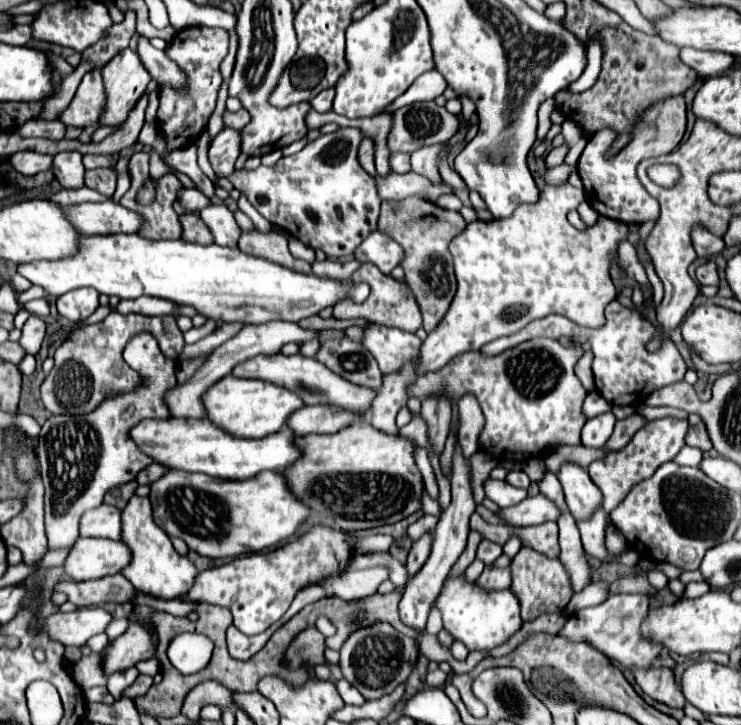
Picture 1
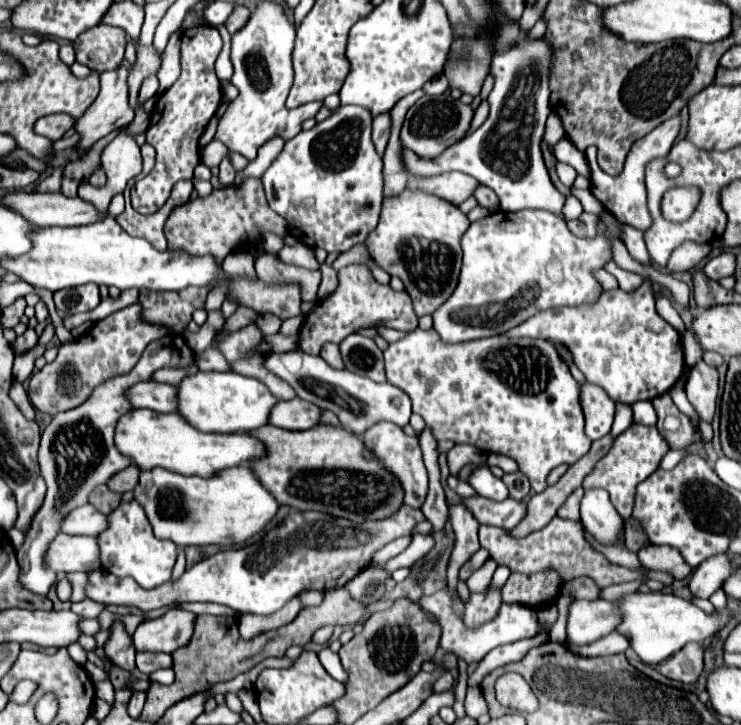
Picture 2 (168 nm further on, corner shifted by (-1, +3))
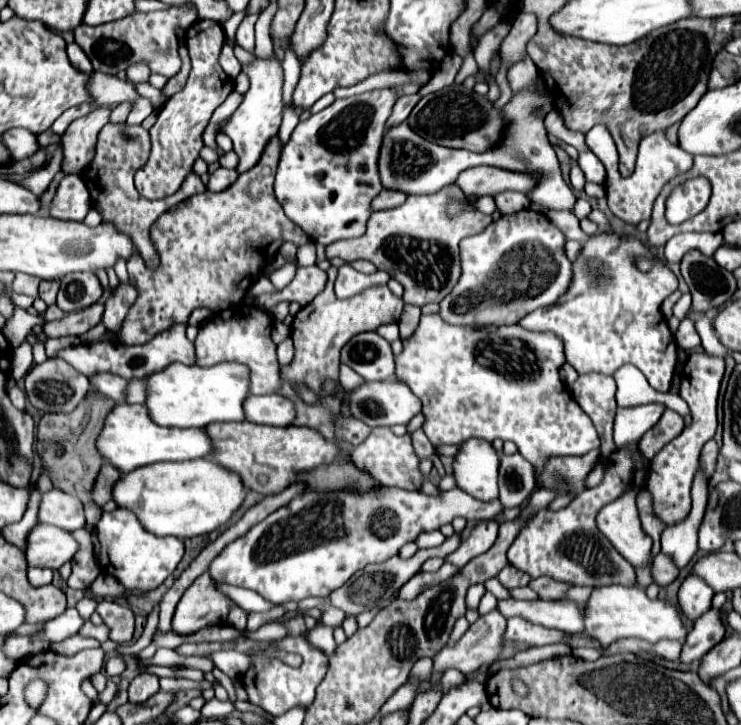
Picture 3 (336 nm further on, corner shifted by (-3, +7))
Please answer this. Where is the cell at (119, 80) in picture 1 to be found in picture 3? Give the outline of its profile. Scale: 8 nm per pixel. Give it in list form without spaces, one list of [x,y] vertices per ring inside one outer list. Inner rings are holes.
[[[97,106],[87,116],[77,118],[67,132],[61,136],[63,146],[63,172],[65,174],[79,174],[83,172],[95,158],[95,144],[97,134],[109,122],[111,108]]]

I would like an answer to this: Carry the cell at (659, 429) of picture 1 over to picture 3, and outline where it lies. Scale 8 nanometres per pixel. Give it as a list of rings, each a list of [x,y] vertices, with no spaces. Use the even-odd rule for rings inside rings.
[[[617,448],[605,460],[605,476],[599,486],[581,492],[567,508],[563,510],[539,510],[539,514],[519,532],[513,546],[507,552],[509,564],[527,572],[531,578],[551,576],[559,582],[569,582],[575,586],[609,586],[609,584],[623,584],[635,586],[635,570],[633,566],[601,536],[595,526],[597,512],[621,498],[631,490],[635,472],[635,454],[629,448]]]

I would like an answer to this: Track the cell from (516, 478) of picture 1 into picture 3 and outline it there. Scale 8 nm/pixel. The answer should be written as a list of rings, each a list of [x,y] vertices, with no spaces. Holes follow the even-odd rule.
[[[501,456],[499,500],[505,508],[525,504],[535,488],[535,470],[527,460],[523,460],[523,456]]]

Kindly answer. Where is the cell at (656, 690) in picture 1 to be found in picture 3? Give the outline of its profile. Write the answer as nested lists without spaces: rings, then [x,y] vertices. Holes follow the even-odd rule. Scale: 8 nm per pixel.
[[[711,608],[709,612],[705,612],[699,620],[695,620],[693,630],[689,632],[679,662],[681,664],[691,664],[701,660],[715,644],[719,644],[725,636],[725,624],[721,622],[719,610]]]

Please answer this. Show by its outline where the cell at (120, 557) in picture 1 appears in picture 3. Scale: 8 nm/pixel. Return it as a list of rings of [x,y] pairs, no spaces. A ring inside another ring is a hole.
[[[37,524],[31,530],[27,542],[27,564],[37,568],[57,570],[71,562],[79,550],[79,542],[71,536],[71,532],[63,532],[61,528],[47,524]]]

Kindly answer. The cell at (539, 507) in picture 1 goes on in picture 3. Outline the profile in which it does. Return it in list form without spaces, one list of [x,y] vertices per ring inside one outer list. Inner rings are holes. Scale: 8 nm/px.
[[[385,486],[369,494],[305,492],[227,544],[211,560],[207,574],[217,584],[255,590],[271,604],[299,602],[307,596],[329,596],[357,570],[367,564],[385,562],[421,532],[439,530],[439,526],[455,516],[479,522],[497,520],[501,514],[503,504],[499,500],[481,502],[461,488],[443,492],[441,496]]]

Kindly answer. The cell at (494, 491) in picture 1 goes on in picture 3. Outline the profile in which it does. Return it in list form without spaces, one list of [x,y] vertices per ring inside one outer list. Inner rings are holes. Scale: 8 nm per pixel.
[[[477,438],[463,442],[453,464],[453,476],[457,480],[457,486],[483,502],[495,500],[499,496],[497,470],[497,452],[489,442]]]

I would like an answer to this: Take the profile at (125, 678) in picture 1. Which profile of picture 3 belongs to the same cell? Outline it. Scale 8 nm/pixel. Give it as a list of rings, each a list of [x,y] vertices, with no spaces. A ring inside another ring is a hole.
[[[103,600],[97,606],[97,612],[101,614],[105,626],[109,628],[109,640],[117,644],[127,644],[133,638],[133,628],[135,628],[135,616],[131,608],[121,606],[111,600]]]

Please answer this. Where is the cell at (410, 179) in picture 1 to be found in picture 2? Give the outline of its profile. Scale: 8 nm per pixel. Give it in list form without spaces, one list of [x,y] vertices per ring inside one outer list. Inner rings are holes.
[[[447,172],[429,180],[417,180],[417,176],[409,176],[409,188],[421,188],[427,192],[433,192],[435,196],[441,196],[445,200],[449,200],[451,204],[461,204],[467,198],[473,196],[475,188],[479,186],[479,182],[469,176],[469,174],[459,174],[459,172]]]

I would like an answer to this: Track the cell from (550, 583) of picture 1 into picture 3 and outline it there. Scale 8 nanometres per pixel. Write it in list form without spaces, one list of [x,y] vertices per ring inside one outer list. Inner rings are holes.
[[[505,566],[501,572],[499,572],[499,582],[505,586],[505,588],[521,588],[521,586],[529,586],[529,582],[531,582],[531,578],[525,574],[525,572],[521,572],[521,570],[517,570],[517,568],[513,568],[513,566]]]

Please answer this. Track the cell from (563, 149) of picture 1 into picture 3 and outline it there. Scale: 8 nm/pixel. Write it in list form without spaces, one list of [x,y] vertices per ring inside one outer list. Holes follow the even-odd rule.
[[[573,164],[573,166],[571,166],[569,178],[571,178],[571,186],[573,186],[575,190],[583,190],[583,184],[585,184],[585,176],[583,176],[583,170],[581,170],[577,164]]]

